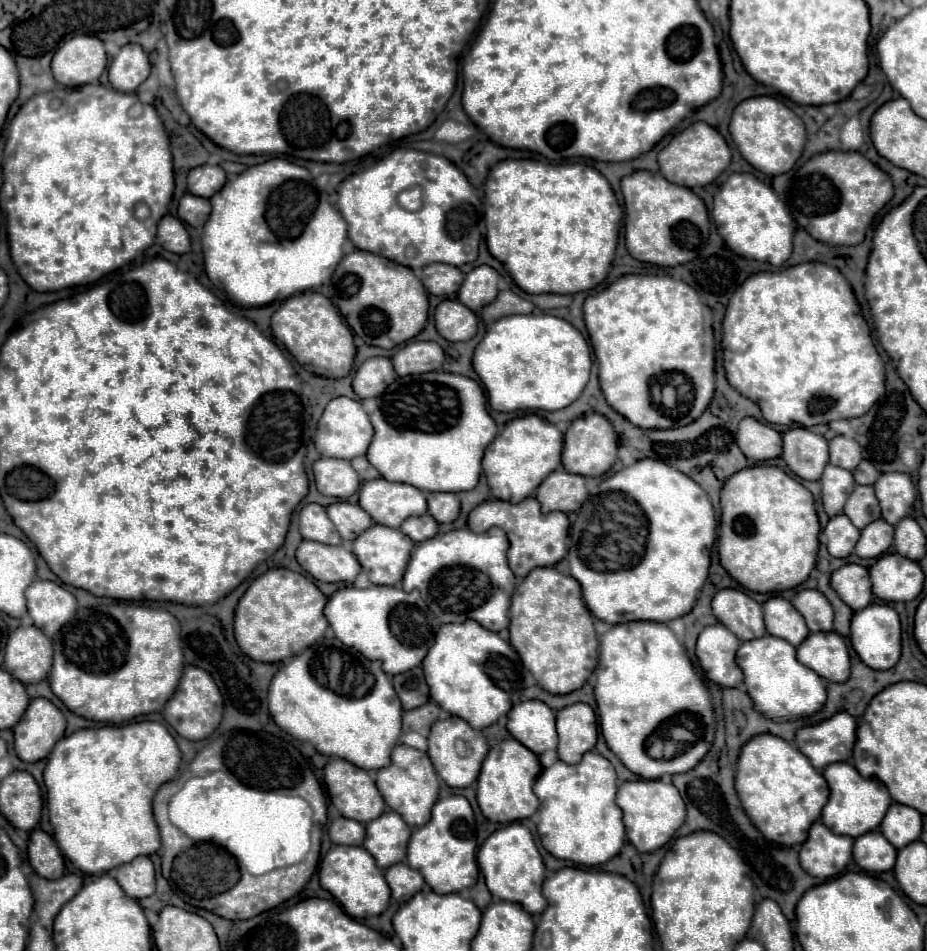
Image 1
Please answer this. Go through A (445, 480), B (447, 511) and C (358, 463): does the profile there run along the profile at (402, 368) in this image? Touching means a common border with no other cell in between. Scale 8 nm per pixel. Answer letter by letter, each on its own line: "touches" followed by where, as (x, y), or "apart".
A: touches (420, 373)
B: apart
C: apart

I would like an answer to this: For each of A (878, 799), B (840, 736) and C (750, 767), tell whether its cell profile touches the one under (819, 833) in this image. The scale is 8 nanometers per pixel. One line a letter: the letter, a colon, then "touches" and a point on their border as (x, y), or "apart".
A: touches (835, 832)
B: apart
C: touches (808, 832)

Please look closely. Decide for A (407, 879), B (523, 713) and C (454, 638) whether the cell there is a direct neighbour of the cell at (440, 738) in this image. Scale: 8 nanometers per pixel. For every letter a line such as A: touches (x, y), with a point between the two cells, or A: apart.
A: apart
B: apart
C: touches (467, 722)

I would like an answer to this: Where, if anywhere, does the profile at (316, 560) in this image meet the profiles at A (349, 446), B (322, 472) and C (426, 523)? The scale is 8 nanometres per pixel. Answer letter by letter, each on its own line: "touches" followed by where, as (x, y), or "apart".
A: apart
B: apart
C: apart

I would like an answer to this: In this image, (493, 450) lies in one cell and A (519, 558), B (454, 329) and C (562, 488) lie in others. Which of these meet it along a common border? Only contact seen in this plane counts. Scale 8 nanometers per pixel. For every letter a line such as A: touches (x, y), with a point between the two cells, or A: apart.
A: touches (510, 501)
B: apart
C: touches (544, 479)

